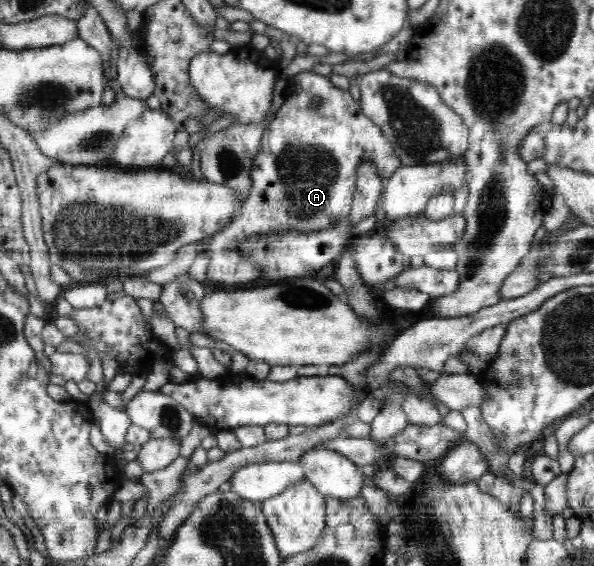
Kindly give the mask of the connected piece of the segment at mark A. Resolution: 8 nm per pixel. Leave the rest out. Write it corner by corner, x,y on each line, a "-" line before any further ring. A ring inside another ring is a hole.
302,72
292,76
285,89
282,107
263,133
259,152
252,162
254,185
238,216
209,240
180,248
168,265
152,269
145,279
166,285
176,277
186,275
195,256
203,251
209,257
206,288
234,289
252,285
261,269
251,259
243,259
237,252
237,245
250,236
276,229
309,232
339,224
350,215
356,187
355,172
364,162
374,162
384,181
401,166
384,132
364,115
361,102
354,101
350,91
335,87
330,78
318,73

